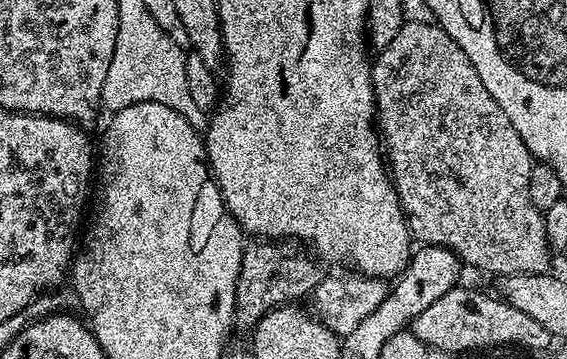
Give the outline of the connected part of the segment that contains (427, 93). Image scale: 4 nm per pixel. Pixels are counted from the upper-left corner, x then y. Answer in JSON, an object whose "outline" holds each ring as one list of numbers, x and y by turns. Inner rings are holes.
{"outline":[[406,20,403,27,399,27,399,35,387,43,372,58,373,70,373,99,377,107,375,124,379,130,379,136,383,142,383,153,387,158,389,180,393,183,393,190,401,204,401,210,405,213,405,222,409,225,409,231,414,242,421,245,434,245,435,247,447,247,456,257,461,258,466,266,473,269,482,269,485,273,505,276,511,273,547,273,550,272,549,256,551,250,547,231,545,230,545,215,542,210,531,203,529,184,531,183,531,171,535,164,535,158,529,154,523,139,519,139,519,131,511,127,511,119,503,115,503,107,491,99,491,91,483,87,483,79,479,79,479,71,471,67,471,59,463,55,463,47,447,35,440,25,434,22,411,22]]}

